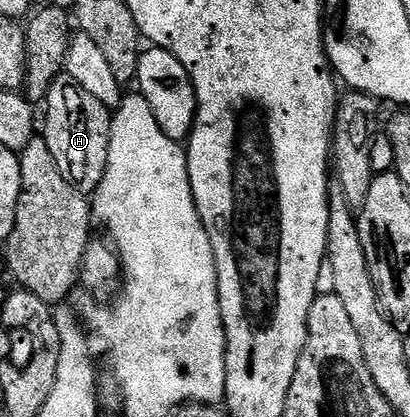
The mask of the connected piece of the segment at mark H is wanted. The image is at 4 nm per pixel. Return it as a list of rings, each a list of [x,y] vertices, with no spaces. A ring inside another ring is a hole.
[[[68,75],[58,77],[50,85],[45,107],[43,136],[47,147],[51,147],[51,155],[55,155],[55,163],[59,163],[59,171],[63,171],[63,179],[75,191],[86,195],[96,193],[107,168],[110,110]]]

